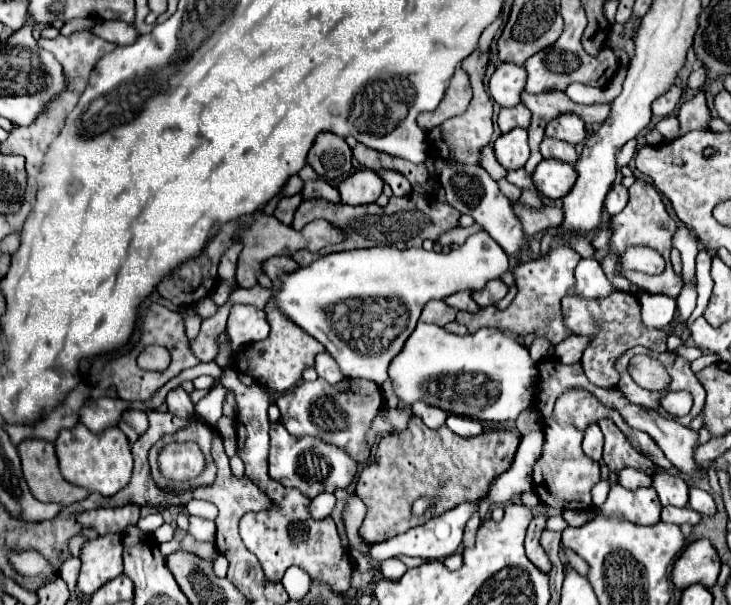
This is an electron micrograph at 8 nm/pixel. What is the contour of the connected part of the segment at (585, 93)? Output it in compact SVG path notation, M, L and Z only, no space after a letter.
M619 68L616 76L611 82L609 88L605 90L597 90L597 88L591 88L591 86L583 86L583 84L571 84L565 94L577 102L577 104L595 104L595 102L611 102L613 98L619 96L619 92L622 92L622 84L626 77L627 68Z

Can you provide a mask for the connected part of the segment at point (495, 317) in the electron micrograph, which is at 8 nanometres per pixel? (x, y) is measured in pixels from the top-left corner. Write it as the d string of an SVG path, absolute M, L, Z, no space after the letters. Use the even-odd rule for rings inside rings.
M561 244L551 248L545 256L537 260L529 260L525 264L519 264L513 268L513 278L517 282L517 296L511 302L507 310L497 310L495 306L481 308L479 312L457 312L457 322L467 326L469 334L477 332L483 326L499 328L503 332L513 334L523 346L531 346L535 338L545 338L551 346L557 346L565 338L569 338L573 332L565 326L563 314L561 314L561 298L575 286L575 266L579 264L581 256L571 250L569 246ZM529 336L529 340L525 340Z

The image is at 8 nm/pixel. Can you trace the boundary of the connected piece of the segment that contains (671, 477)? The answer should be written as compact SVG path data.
M657 472L653 476L653 484L651 484L661 500L661 506L677 506L683 508L687 506L687 490L689 486L685 484L685 480L677 474L667 474L667 472Z

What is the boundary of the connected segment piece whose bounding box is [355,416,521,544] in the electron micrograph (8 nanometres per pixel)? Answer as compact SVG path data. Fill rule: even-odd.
M413 416L403 432L393 432L379 440L375 452L377 460L367 464L359 474L355 496L359 496L367 506L359 536L367 544L385 542L387 538L403 534L463 502L483 498L489 484L513 464L517 442L521 442L521 436L509 430L491 430L475 438L461 438L447 426L431 430L419 416ZM439 482L445 482L443 490L439 490ZM419 496L439 496L439 500L437 506L433 506L435 510L415 518L411 514L411 504Z

